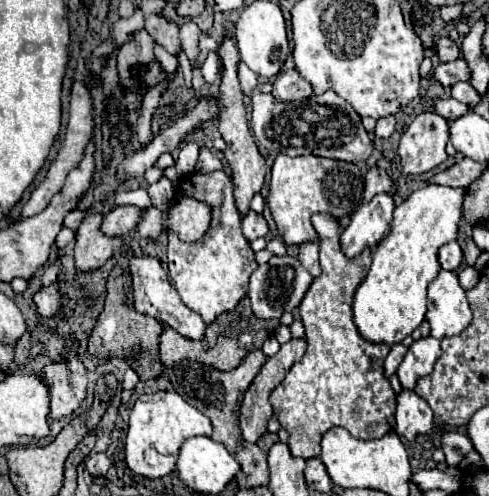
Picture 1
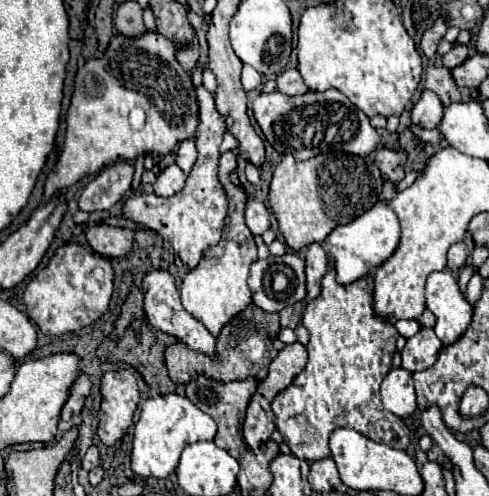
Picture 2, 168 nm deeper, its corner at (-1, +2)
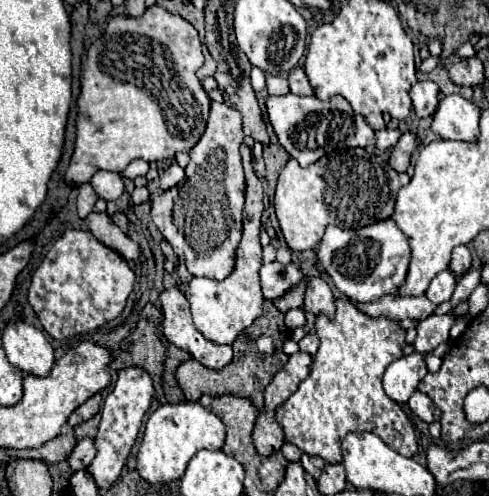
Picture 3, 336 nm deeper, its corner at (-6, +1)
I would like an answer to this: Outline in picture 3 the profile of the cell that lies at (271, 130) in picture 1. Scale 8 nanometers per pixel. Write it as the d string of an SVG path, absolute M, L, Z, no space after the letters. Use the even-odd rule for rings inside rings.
M288 93L284 97L270 97L266 101L268 117L278 135L280 145L302 165L308 167L320 157L330 155L336 149L346 147L372 147L376 143L374 129L368 127L366 119L352 111L344 97L332 97L330 101L320 101L318 97L298 97Z

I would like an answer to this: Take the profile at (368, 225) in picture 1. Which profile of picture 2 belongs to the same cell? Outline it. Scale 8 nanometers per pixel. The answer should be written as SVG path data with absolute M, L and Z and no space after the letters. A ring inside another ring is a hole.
M377 202L367 212L363 212L359 218L345 226L337 226L329 236L329 260L335 264L337 270L337 282L347 284L363 278L363 274L369 274L379 266L379 262L387 260L395 246L399 244L399 218L391 210L389 204Z

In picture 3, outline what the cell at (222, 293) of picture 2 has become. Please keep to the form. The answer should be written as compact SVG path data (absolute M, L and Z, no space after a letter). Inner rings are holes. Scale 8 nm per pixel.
M248 145L240 147L242 153L242 163L244 163L244 173L246 173L246 205L242 211L244 217L244 233L242 233L242 241L238 245L236 251L236 271L224 281L224 283L216 283L214 279L198 279L194 277L186 289L186 299L190 301L192 307L192 317L194 317L194 325L196 329L212 343L216 345L232 345L234 339L240 335L240 331L244 331L248 325L254 323L254 319L258 319L262 315L262 291L260 291L260 265L262 265L262 245L260 245L260 217L262 217L262 183L254 173L252 167L252 151Z

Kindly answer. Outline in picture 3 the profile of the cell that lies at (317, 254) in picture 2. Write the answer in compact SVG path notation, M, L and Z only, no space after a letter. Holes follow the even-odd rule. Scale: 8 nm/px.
M312 277L308 291L306 291L306 301L304 301L304 311L310 311L314 315L326 315L328 319L334 319L334 295L328 283L322 277Z

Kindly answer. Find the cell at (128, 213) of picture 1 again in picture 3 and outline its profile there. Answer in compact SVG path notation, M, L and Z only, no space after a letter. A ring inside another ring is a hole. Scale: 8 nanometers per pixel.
M212 103L206 131L200 141L188 151L190 161L184 169L186 175L178 187L172 188L180 191L180 199L174 205L174 225L179 233L184 233L184 239L188 241L182 257L194 277L224 281L234 271L236 247L242 237L242 209L246 191L244 169L238 151L242 141L244 133L240 113L226 103Z

